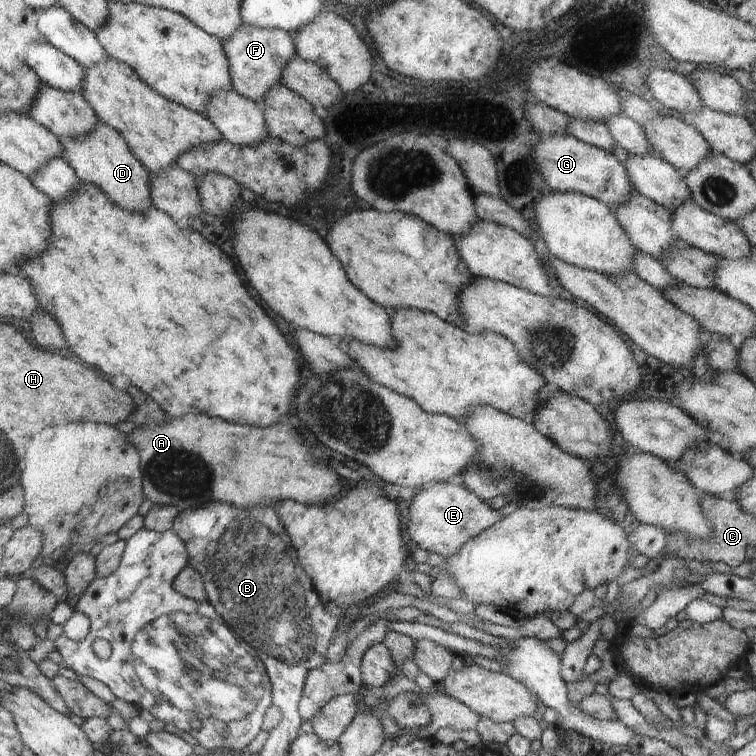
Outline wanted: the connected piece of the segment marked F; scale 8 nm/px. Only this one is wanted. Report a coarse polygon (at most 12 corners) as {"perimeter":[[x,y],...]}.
{"perimeter":[[281,29],[221,39],[232,87],[261,104],[298,54]]}

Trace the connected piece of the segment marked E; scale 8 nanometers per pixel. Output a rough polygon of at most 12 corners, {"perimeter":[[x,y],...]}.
{"perimeter":[[459,481],[413,498],[408,535],[449,557],[501,516]]}

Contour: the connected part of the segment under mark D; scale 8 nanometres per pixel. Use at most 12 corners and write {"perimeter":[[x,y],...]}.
{"perimeter":[[99,120],[59,140],[81,182],[117,204],[154,204],[149,170],[116,128]]}

